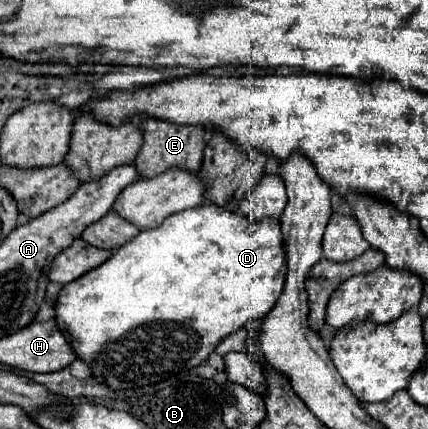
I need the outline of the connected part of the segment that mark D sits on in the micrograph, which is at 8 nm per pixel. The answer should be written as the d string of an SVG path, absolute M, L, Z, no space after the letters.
M205 203L201 207L193 207L187 211L179 211L163 221L163 225L155 229L143 229L137 237L127 241L123 247L113 251L113 255L91 273L83 275L79 281L73 281L71 285L65 285L57 299L57 317L59 317L59 329L69 335L69 344L75 353L85 359L93 367L93 375L97 381L105 381L113 389L127 389L127 387L141 387L149 383L157 383L159 377L175 373L177 369L189 369L207 359L207 355L217 347L217 343L227 337L229 333L235 333L239 327L243 327L249 321L263 319L273 305L277 303L287 275L287 263L285 263L285 241L281 233L281 221L279 217L263 217L259 221L251 221L245 215L239 215L237 211L227 211L215 203Z

